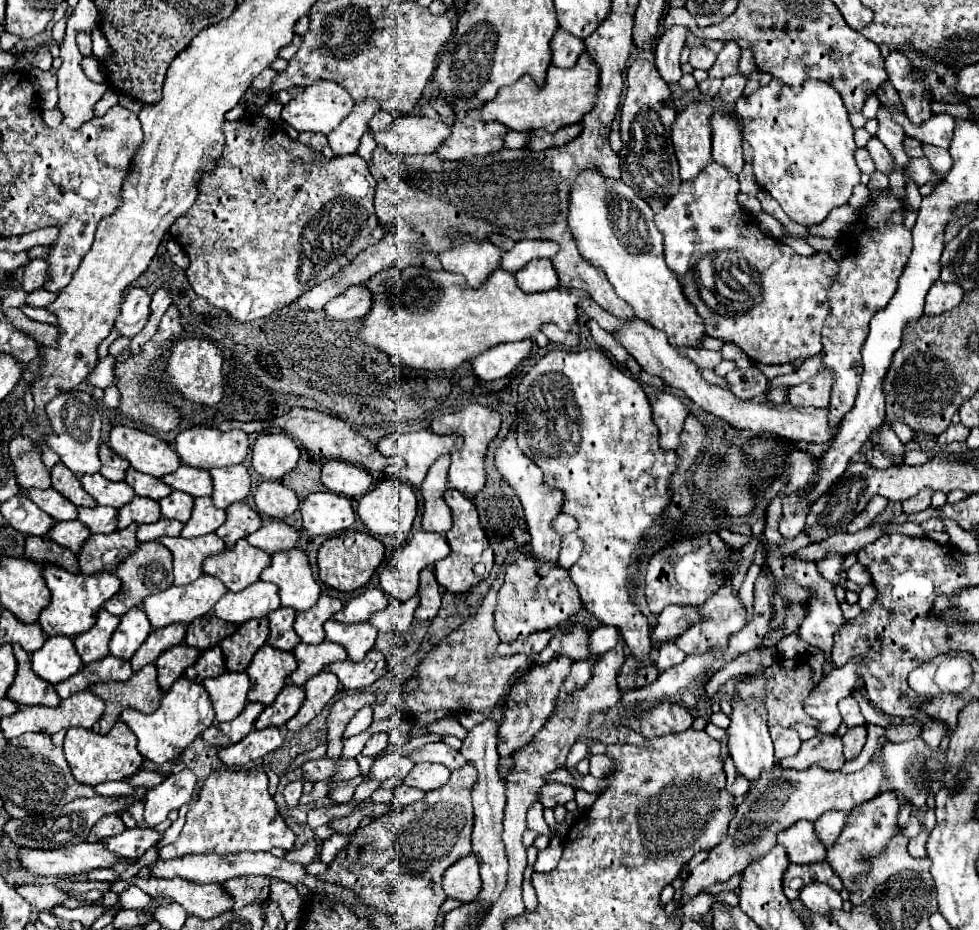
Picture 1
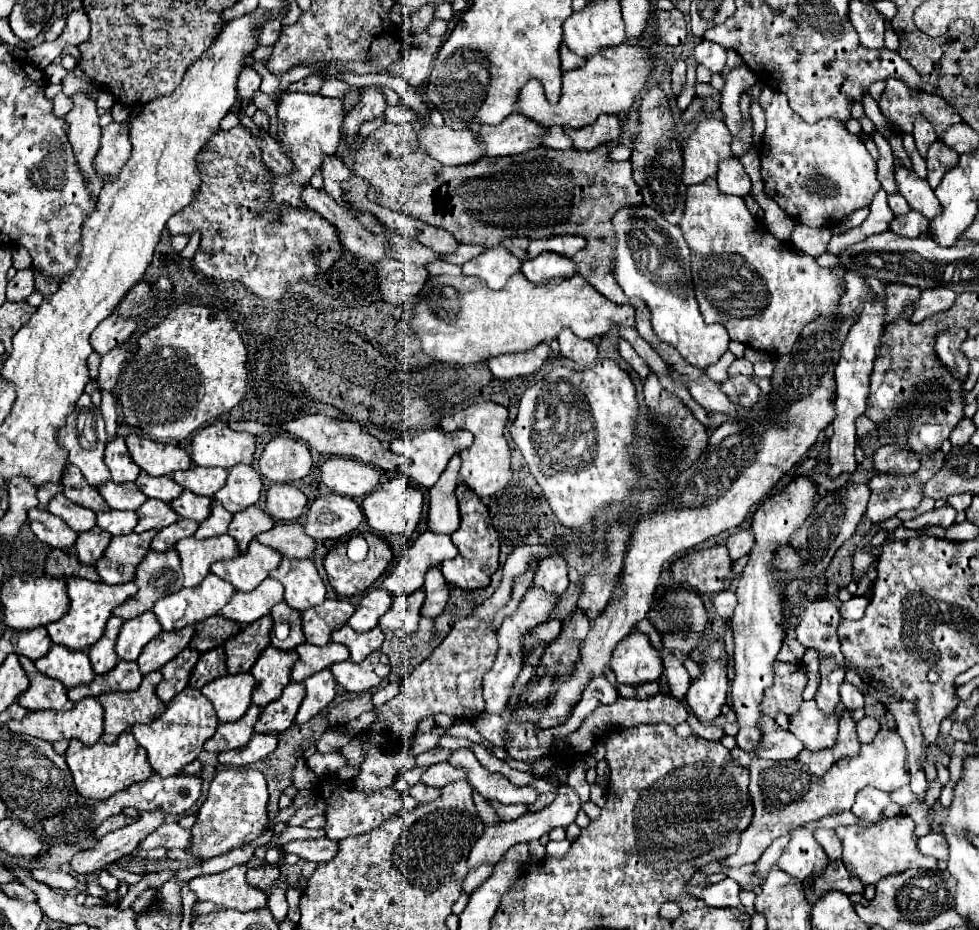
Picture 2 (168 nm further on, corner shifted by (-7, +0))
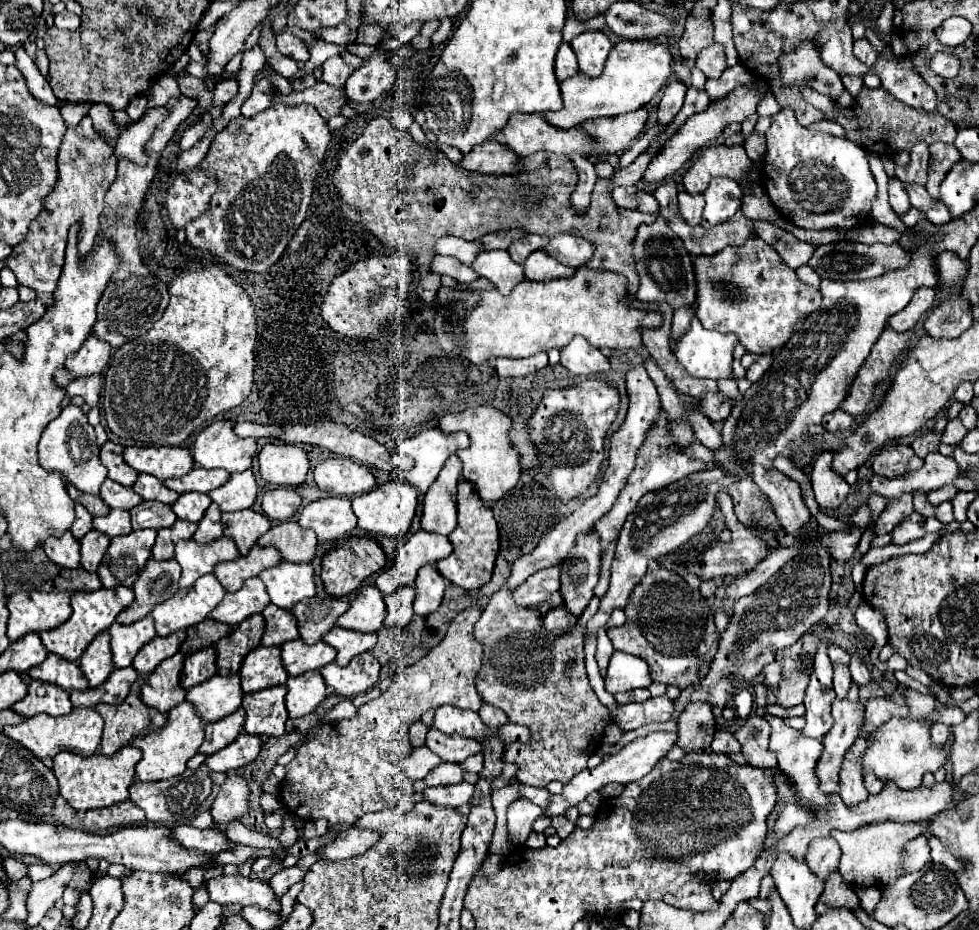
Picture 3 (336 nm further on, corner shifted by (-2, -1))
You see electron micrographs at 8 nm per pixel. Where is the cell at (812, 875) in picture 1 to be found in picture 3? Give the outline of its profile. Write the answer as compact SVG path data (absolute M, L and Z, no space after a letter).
M838 871L830 873L830 877L824 883L824 893L820 895L818 903L816 903L816 913L826 913L828 909L834 907L846 907L846 909L856 909L858 897L854 893L854 889L846 887L846 883L842 883L842 875L838 875Z

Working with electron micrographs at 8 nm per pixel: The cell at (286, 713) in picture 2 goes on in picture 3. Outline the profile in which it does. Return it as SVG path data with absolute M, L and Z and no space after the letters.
M286 685L270 687L244 697L242 707L246 709L244 731L260 737L272 737L284 733L284 723L288 719L286 709Z

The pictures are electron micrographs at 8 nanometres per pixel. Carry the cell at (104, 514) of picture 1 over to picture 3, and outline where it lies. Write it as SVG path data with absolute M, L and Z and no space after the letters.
M112 509L108 515L104 517L94 517L94 529L106 533L108 537L118 537L118 535L126 535L132 531L130 525L130 511L122 511L122 509Z

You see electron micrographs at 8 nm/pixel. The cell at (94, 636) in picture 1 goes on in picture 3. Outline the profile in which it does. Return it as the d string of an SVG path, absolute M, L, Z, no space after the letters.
M102 631L100 635L96 635L94 641L88 645L88 649L82 653L80 669L86 675L90 687L98 687L108 679L110 671L114 669L108 631Z

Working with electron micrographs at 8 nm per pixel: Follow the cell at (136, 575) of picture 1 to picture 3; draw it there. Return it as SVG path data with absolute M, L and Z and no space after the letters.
M148 559L146 567L142 569L142 573L138 575L132 587L136 593L136 599L130 607L118 613L116 623L128 625L146 617L156 603L172 597L180 589L178 579L180 579L180 567L174 559L168 559L168 561Z

